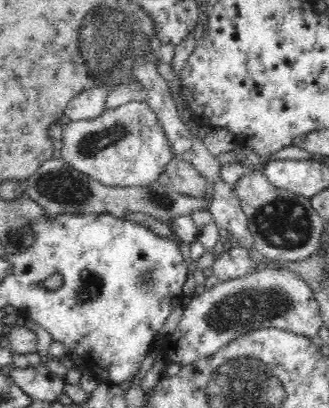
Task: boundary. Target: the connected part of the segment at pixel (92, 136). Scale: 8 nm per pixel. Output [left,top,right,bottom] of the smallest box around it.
[61,101,172,186]

